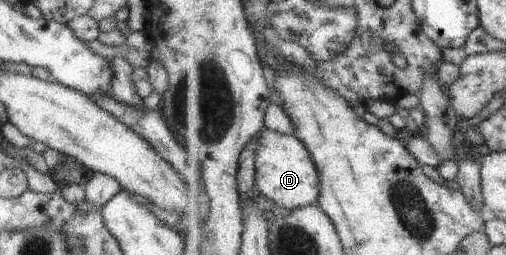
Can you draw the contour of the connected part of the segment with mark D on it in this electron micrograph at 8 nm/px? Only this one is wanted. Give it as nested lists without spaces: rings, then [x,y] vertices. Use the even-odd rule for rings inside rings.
[[[265,127],[256,145],[256,187],[262,198],[288,209],[297,210],[317,204],[321,179],[307,146],[297,135],[285,135]]]

